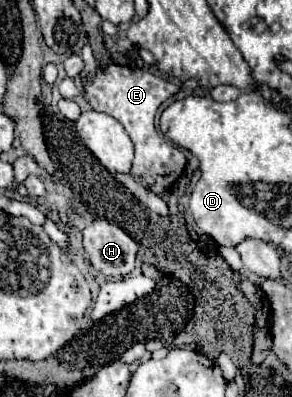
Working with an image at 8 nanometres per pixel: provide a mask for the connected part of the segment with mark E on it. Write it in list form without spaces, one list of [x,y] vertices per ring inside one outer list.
[[[108,64],[104,72],[96,72],[96,78],[92,82],[88,82],[84,78],[84,84],[86,84],[86,98],[92,106],[92,110],[110,114],[126,128],[126,132],[136,148],[132,176],[142,180],[140,184],[152,186],[152,190],[158,194],[166,192],[184,172],[186,156],[172,142],[168,142],[166,138],[160,136],[160,132],[154,126],[154,114],[158,112],[162,102],[166,102],[168,98],[172,98],[174,94],[180,92],[180,86],[170,80],[164,80],[160,76],[154,76],[150,72],[130,70],[130,68],[118,66],[118,64]]]

